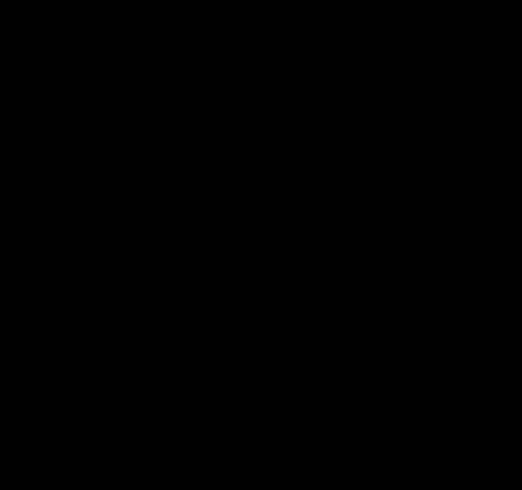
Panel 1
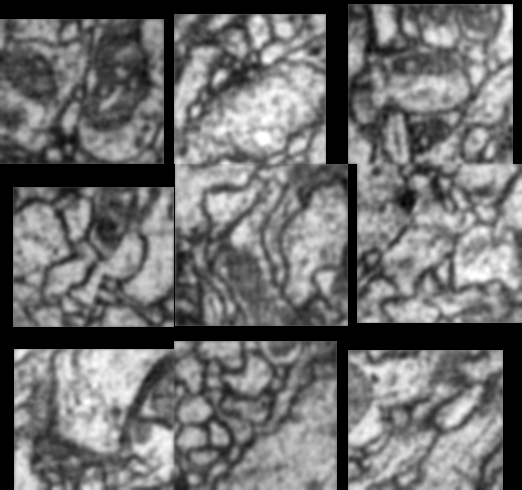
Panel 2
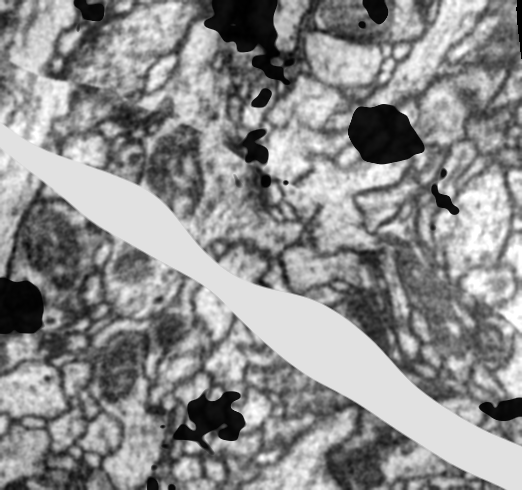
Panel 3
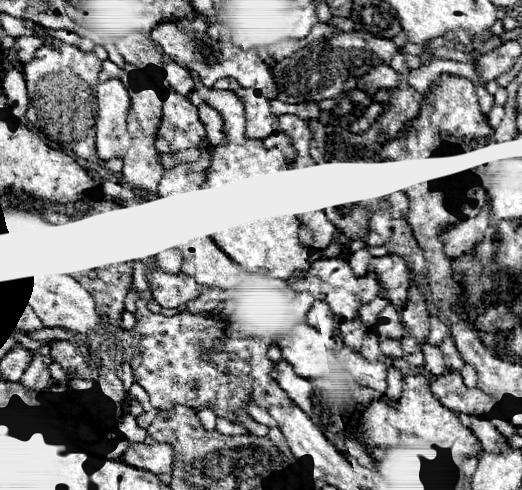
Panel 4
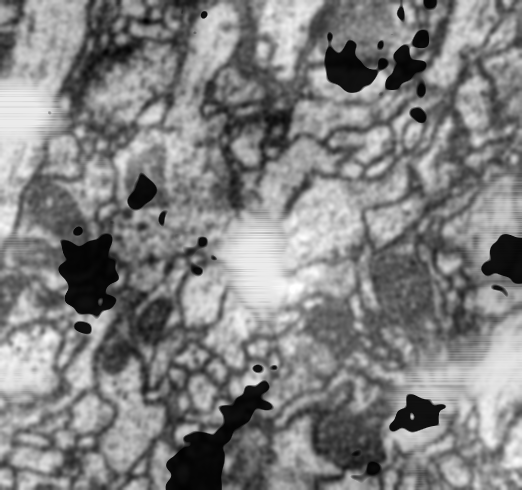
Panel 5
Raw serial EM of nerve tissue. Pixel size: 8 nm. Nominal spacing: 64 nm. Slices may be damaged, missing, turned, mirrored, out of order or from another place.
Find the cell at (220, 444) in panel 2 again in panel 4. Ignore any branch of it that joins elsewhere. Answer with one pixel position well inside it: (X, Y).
(438, 328)

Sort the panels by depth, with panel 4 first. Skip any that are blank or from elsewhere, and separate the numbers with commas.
4, 5, 3, 2

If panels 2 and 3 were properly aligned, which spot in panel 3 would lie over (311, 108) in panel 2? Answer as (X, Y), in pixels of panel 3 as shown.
(177, 40)

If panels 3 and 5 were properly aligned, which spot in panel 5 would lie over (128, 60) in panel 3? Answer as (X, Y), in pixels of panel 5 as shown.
(128, 90)

